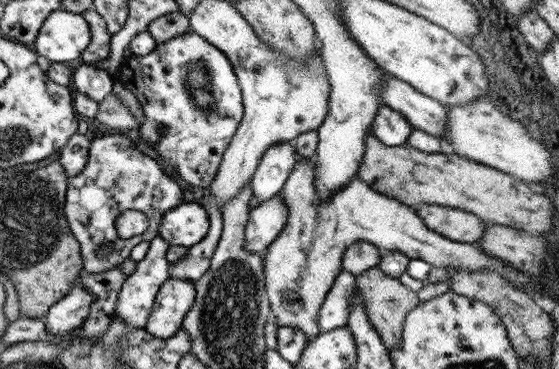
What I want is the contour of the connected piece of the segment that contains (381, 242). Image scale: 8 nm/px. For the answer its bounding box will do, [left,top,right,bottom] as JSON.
[263,157,543,344]

